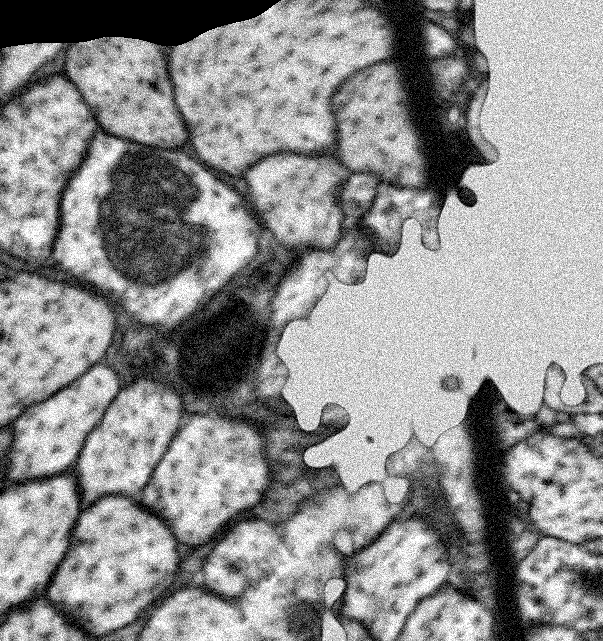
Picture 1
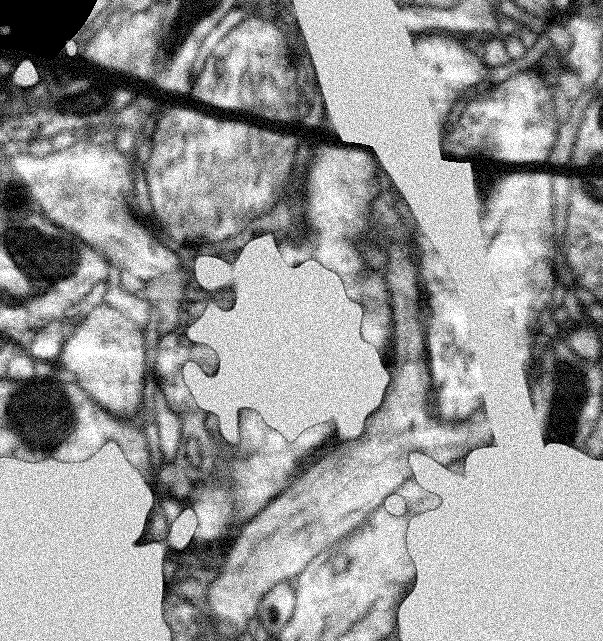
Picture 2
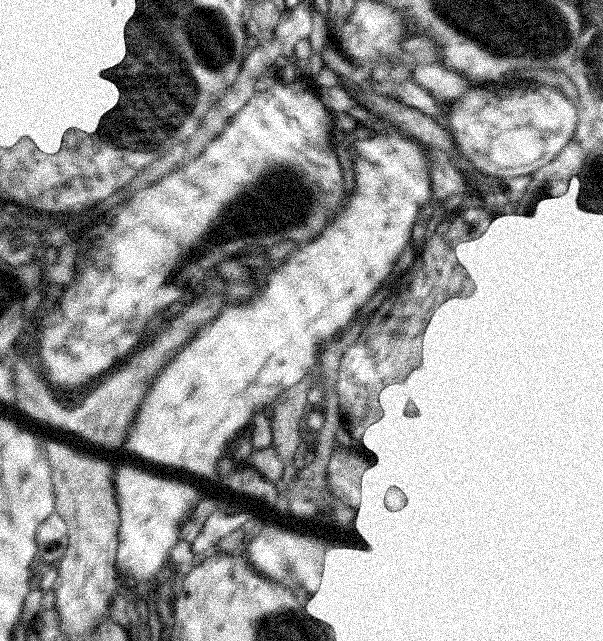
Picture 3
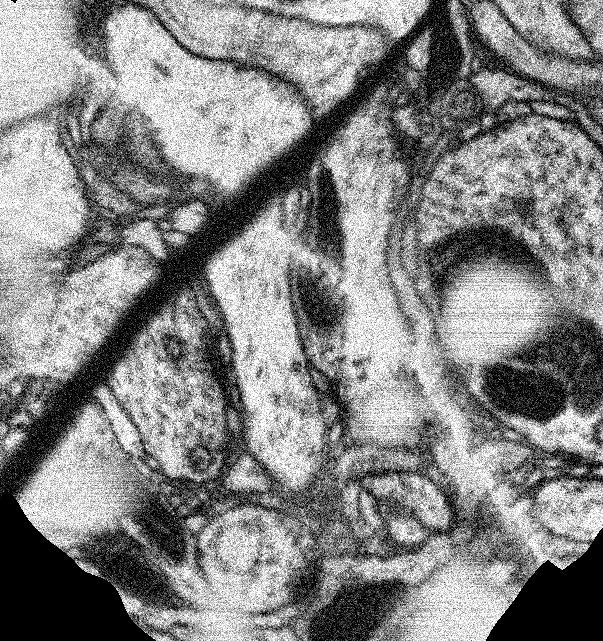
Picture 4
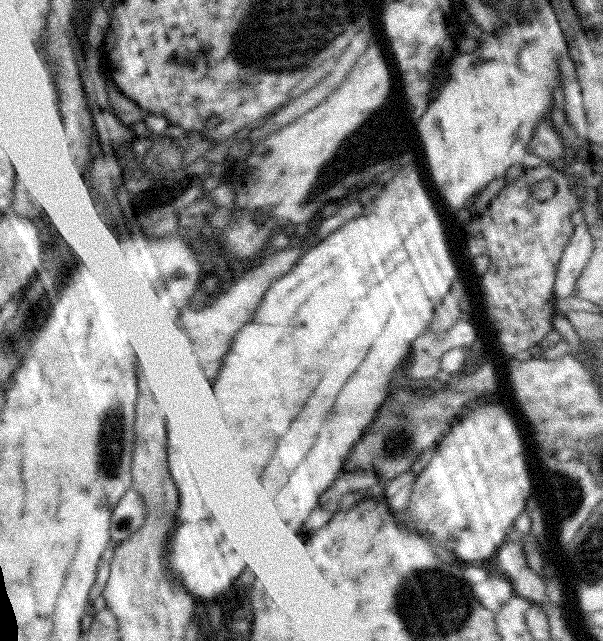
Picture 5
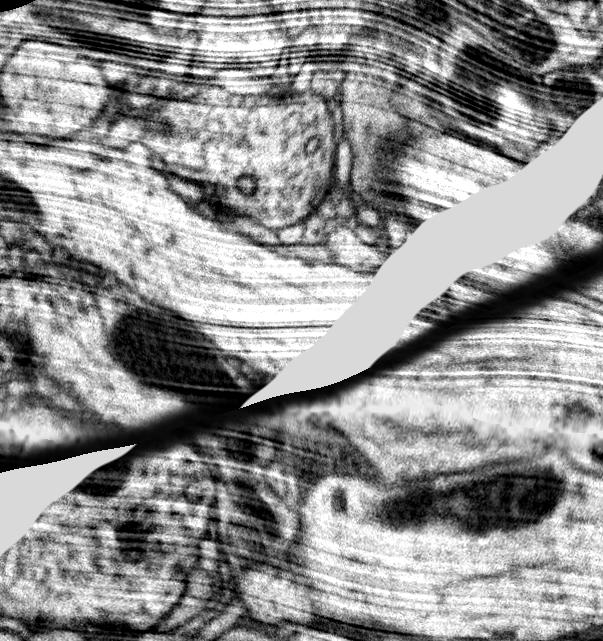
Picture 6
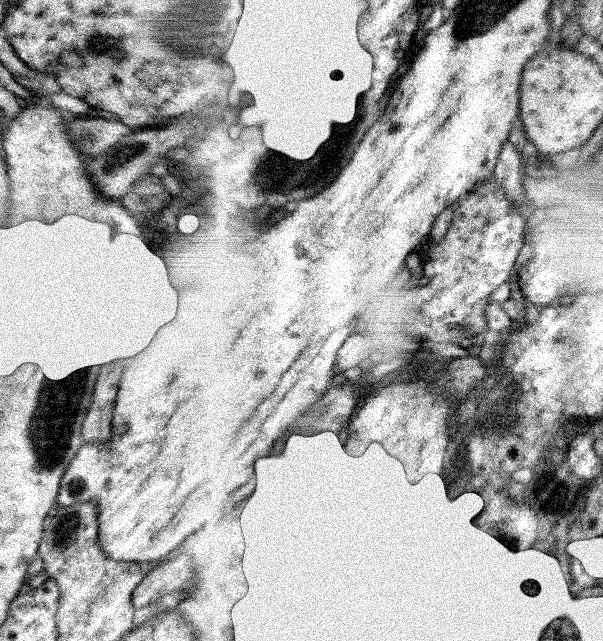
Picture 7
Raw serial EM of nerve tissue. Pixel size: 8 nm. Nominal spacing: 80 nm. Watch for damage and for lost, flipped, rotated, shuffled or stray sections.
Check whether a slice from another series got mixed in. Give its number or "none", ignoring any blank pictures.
1

